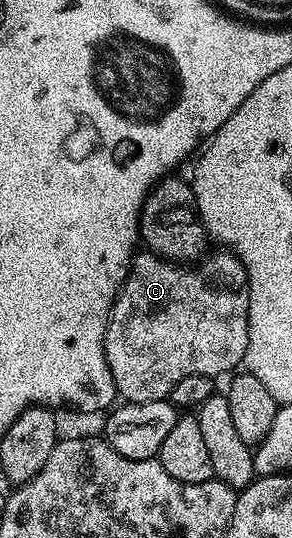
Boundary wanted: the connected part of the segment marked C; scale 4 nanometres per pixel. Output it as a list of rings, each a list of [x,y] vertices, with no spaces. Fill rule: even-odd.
[[[149,251],[135,252],[134,260],[130,266],[130,273],[126,276],[126,282],[122,285],[122,290],[114,298],[114,305],[110,309],[110,318],[106,328],[106,358],[108,367],[112,371],[114,386],[119,394],[126,401],[135,401],[136,403],[148,403],[149,401],[164,401],[169,398],[172,387],[180,383],[187,375],[204,375],[215,379],[221,378],[221,373],[230,375],[235,372],[245,362],[246,352],[248,351],[248,279],[240,259],[235,257],[229,251],[218,251],[222,253],[211,252],[203,256],[201,260],[194,264],[179,263],[176,261],[166,261],[158,257],[155,253]]]

